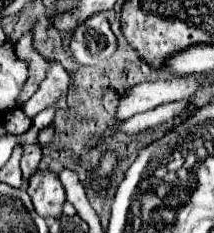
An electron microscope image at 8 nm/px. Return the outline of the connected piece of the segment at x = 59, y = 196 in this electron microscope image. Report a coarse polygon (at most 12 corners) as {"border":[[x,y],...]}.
{"border":[[34,171],[28,195],[40,217],[58,217],[66,195],[56,173]]}

